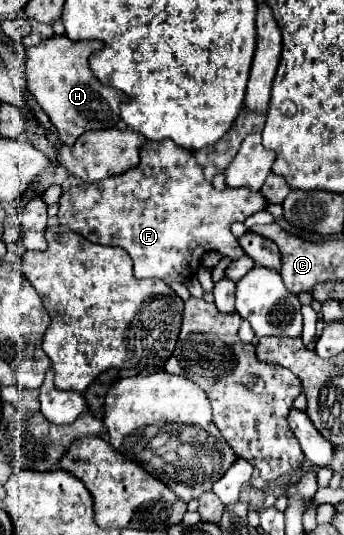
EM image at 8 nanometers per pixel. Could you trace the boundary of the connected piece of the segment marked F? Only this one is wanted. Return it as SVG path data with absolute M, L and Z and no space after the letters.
M162 140L160 144L144 144L140 150L140 164L120 176L92 184L80 182L76 176L68 176L62 184L58 220L90 242L124 248L134 260L136 278L160 278L170 284L184 282L184 278L192 276L200 268L200 258L210 250L218 250L230 258L244 256L244 250L238 248L238 240L230 232L230 224L244 222L248 216L266 210L266 206L268 200L264 200L260 190L252 192L248 188L226 188L218 192L210 182L206 182L202 166L196 162L192 152L172 144L172 140Z

